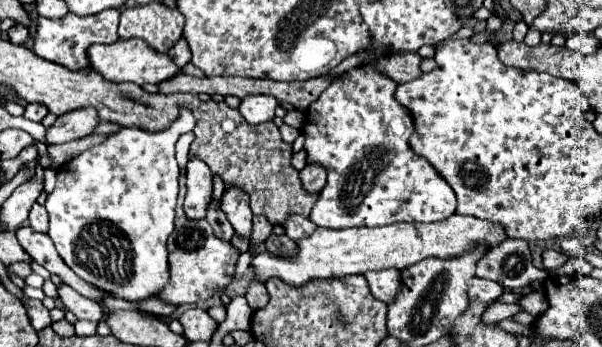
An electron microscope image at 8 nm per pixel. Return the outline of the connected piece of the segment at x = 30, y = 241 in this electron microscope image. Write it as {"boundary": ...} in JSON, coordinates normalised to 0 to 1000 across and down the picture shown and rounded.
{"boundary":[[[40,654],[33,666],[27,666],[27,683],[37,706],[37,718],[60,752],[66,758],[70,769],[76,769],[83,787],[93,787],[106,804],[110,821],[116,821],[120,833],[126,833],[133,850],[166,873],[169,850],[146,816],[140,816],[133,798],[126,798],[116,769],[100,746],[100,735],[93,729],[90,718],[90,700],[86,689],[76,677],[76,671],[63,671],[63,666],[53,666],[50,654]]]}

